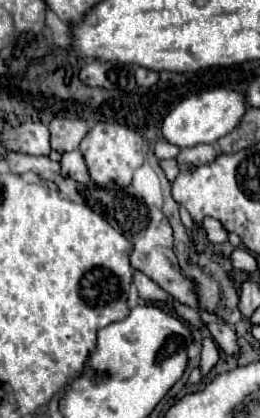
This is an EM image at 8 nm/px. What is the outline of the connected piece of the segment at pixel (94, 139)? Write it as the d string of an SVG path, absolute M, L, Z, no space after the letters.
M102 121L96 124L86 138L80 142L80 152L86 160L90 178L96 184L108 184L108 182L116 182L116 184L132 184L132 176L136 172L136 168L142 166L144 162L144 154L142 154L142 136L128 130L126 126L120 126L119 122Z

